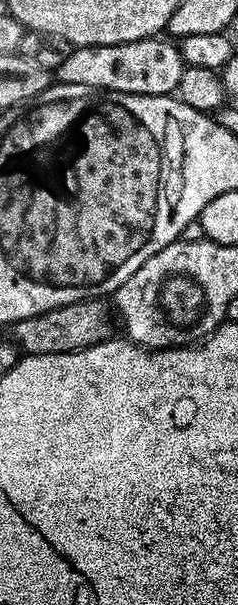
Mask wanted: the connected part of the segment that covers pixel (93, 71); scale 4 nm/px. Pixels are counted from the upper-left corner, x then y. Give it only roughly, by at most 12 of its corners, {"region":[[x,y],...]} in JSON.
{"region":[[172,40],[82,45],[60,83],[152,97],[187,66]]}

